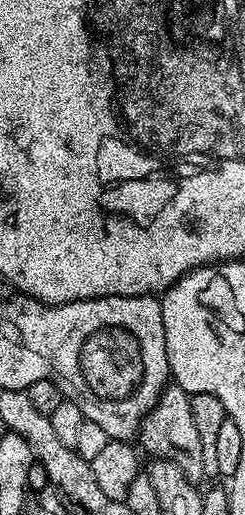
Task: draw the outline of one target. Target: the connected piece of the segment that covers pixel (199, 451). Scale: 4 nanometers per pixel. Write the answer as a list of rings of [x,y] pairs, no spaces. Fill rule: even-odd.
[[[167,385],[158,394],[154,408],[142,419],[136,436],[137,442],[142,442],[141,450],[147,451],[147,456],[158,459],[167,459],[176,465],[180,465],[180,473],[188,477],[195,485],[201,484],[204,479],[204,448],[200,436],[196,430],[196,424],[192,417],[192,405],[190,396],[184,388],[177,385]]]

